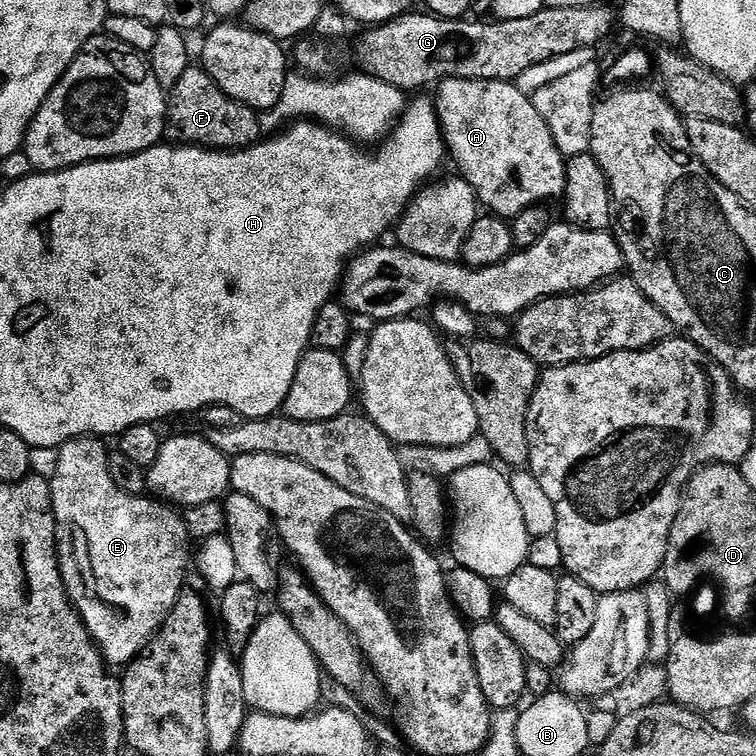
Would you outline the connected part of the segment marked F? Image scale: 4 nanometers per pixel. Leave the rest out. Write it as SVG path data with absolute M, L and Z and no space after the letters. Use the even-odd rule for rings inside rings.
M188 67L186 74L178 78L178 86L167 93L166 99L166 136L169 141L213 150L239 150L261 139L258 113L225 94L203 67Z

